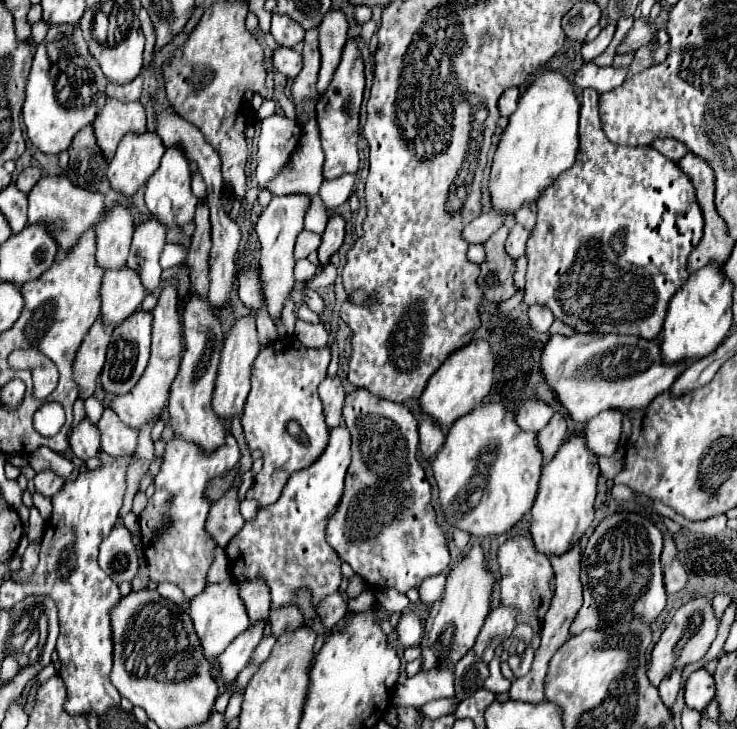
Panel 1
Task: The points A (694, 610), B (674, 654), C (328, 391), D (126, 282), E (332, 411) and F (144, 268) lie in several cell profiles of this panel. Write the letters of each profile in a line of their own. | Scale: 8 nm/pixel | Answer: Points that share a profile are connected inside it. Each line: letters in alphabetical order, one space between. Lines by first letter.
A B
C E
D
F

